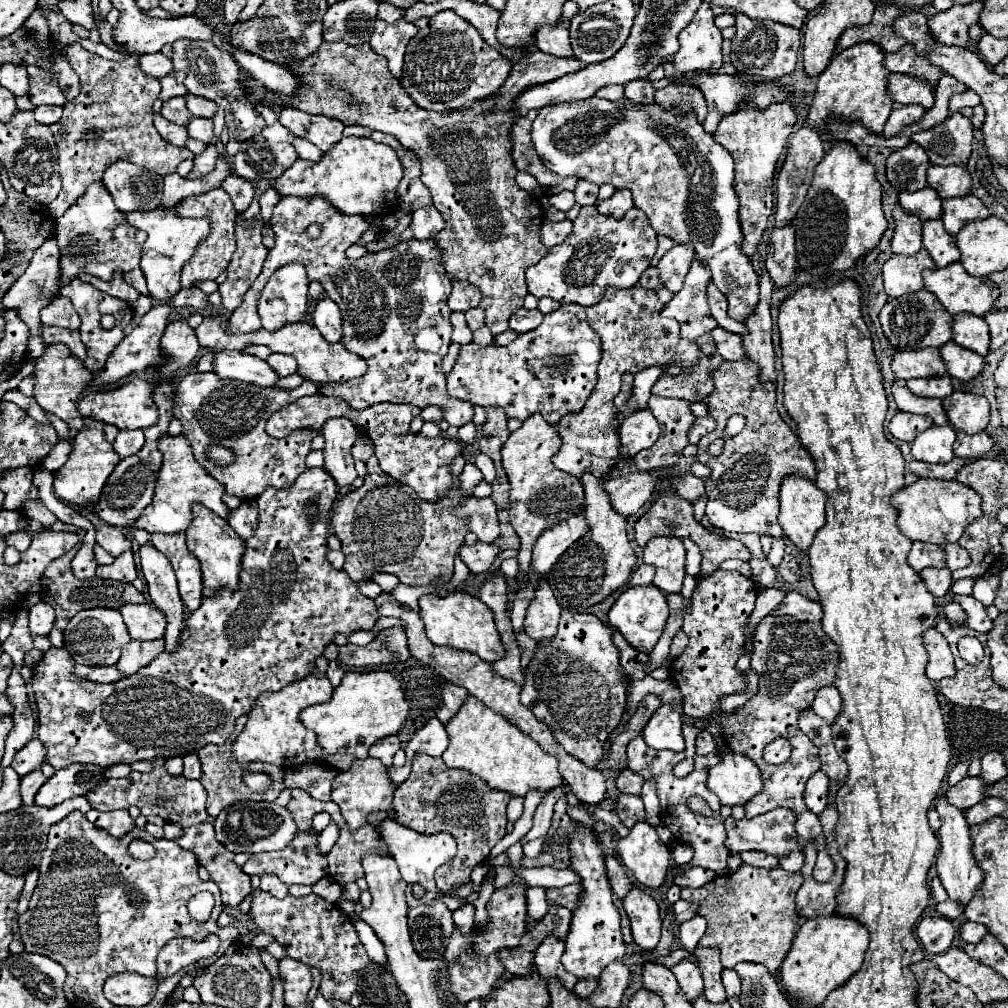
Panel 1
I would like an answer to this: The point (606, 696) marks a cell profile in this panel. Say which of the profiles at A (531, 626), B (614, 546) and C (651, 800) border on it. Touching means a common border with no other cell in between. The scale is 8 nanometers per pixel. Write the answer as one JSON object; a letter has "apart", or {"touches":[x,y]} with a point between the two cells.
{"A":{"touches":[555,631]},"B":{"touches":[573,612]},"C":"apart"}

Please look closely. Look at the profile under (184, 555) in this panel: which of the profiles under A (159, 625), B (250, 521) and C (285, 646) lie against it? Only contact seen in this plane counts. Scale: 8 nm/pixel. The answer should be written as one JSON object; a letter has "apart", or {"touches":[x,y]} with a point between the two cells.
{"A":"apart","B":"apart","C":{"touches":[199,606]}}

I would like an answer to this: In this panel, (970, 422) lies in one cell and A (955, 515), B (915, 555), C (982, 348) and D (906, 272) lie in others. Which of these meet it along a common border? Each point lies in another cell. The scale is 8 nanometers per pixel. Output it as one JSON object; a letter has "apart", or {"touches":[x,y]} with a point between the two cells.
{"A":"apart","B":"apart","C":"apart","D":"apart"}

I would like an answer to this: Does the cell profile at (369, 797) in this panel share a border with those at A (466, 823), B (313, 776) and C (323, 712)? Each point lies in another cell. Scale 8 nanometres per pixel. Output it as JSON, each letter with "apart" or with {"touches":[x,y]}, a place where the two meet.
{"A":{"touches":[392,803]},"B":{"touches":[331,785]},"C":{"touches":[352,762]}}

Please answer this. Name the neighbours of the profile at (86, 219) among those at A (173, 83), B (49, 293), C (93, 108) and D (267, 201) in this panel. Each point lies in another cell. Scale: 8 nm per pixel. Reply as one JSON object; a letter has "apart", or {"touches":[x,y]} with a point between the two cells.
{"A":"apart","B":{"touches":[59,260]},"C":{"touches":[77,198]},"D":"apart"}

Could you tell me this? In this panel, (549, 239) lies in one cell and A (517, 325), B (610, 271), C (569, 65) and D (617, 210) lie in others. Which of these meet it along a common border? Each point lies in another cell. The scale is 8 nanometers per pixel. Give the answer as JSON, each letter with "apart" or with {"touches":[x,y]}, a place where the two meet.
{"A":"apart","B":{"touches":[566,238]},"C":{"touches":[540,236]},"D":"apart"}

